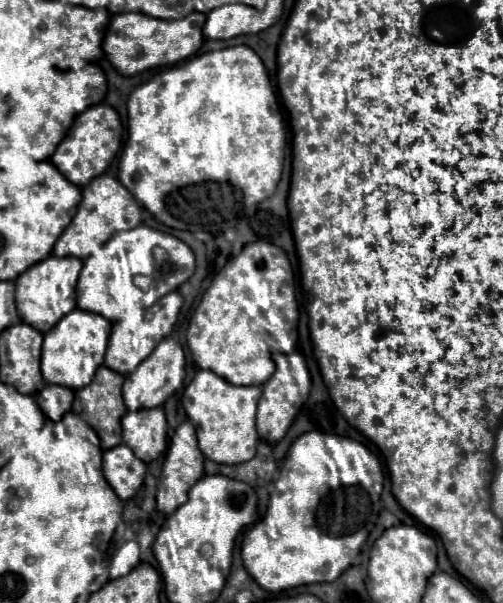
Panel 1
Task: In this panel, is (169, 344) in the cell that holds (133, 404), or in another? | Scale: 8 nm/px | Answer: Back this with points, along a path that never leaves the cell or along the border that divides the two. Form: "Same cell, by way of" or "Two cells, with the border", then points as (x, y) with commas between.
Same cell, by way of (136, 386), (150, 387)

